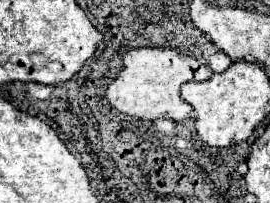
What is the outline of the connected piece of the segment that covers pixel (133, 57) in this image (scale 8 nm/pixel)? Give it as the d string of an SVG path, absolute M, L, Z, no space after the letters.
M133 49L123 57L119 77L107 87L107 101L111 107L117 107L117 111L131 115L133 119L185 121L191 117L193 107L179 97L179 87L187 81L205 81L211 75L213 71L199 65L197 59L171 49Z

